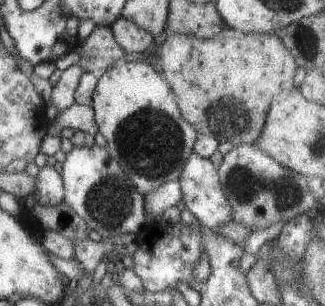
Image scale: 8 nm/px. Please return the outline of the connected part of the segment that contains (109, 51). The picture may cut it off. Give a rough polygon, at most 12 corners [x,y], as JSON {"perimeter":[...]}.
{"perimeter":[[96,27],[78,48],[78,66],[98,74],[125,58],[110,27]]}

